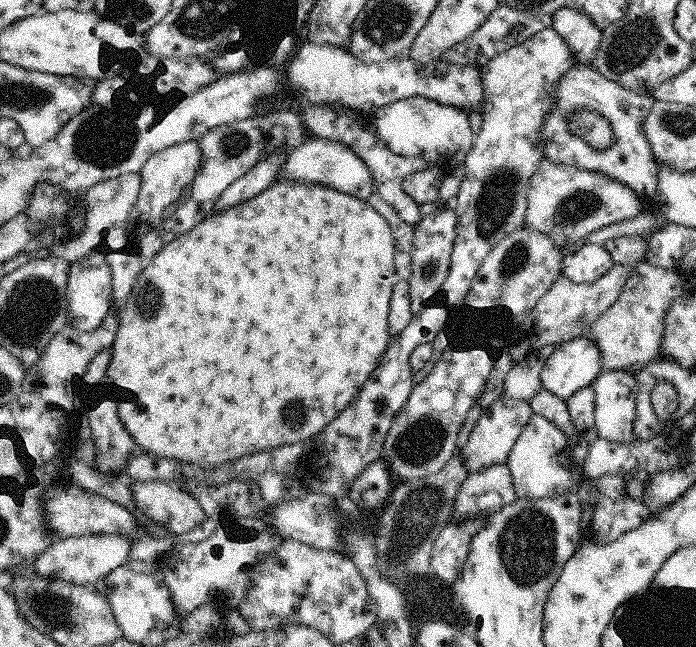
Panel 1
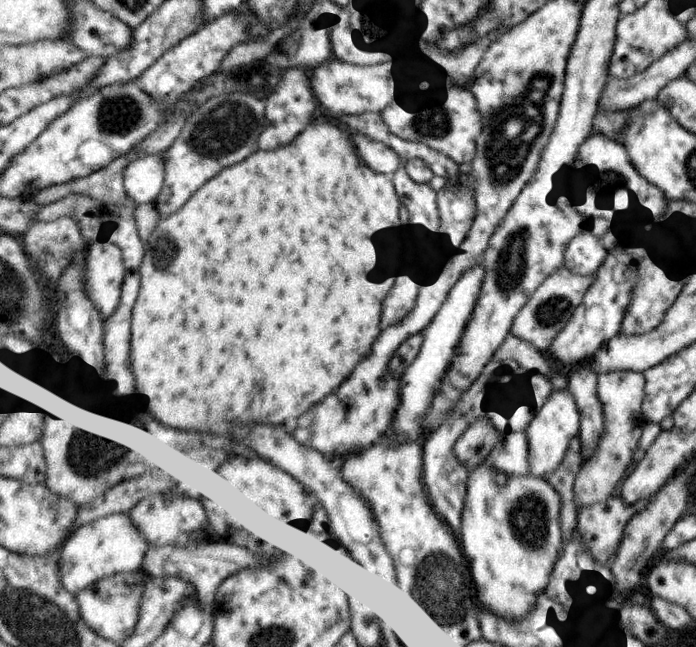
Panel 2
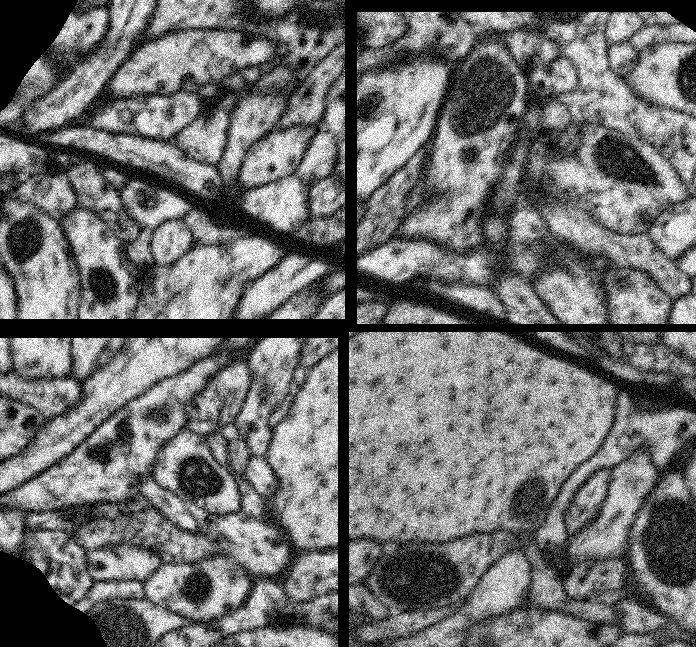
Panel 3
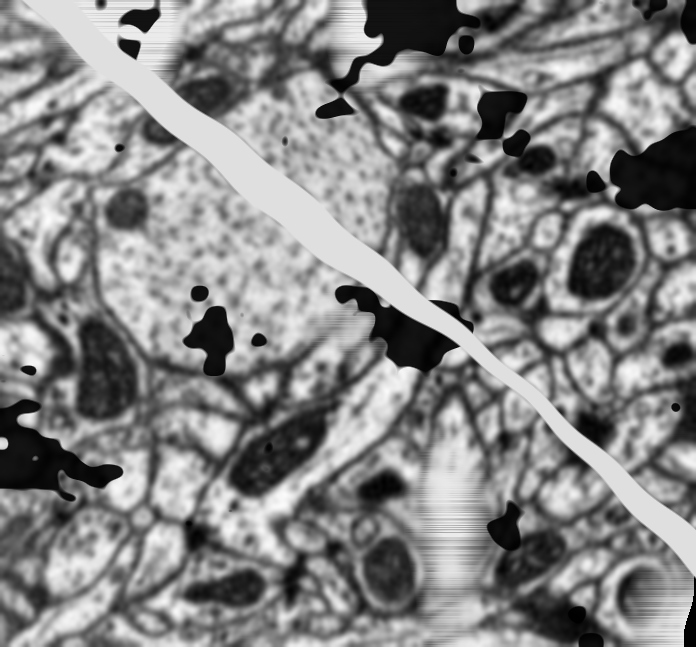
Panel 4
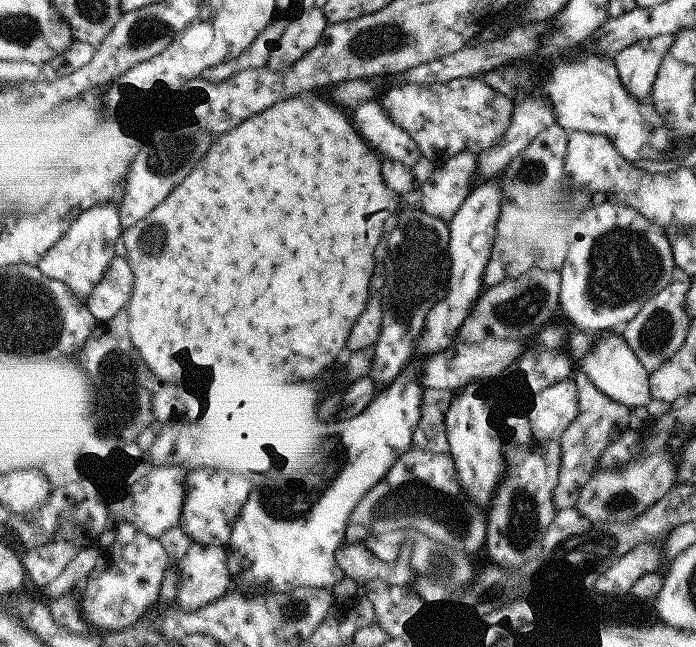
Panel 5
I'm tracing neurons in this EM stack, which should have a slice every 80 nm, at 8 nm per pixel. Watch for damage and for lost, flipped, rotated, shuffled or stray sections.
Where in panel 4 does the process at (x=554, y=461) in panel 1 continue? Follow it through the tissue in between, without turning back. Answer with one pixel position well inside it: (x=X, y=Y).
(x=521, y=406)

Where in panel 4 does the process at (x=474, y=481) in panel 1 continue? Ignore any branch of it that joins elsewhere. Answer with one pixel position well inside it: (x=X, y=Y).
(x=490, y=423)

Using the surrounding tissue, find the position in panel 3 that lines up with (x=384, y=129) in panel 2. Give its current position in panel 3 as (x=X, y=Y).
(x=244, y=498)

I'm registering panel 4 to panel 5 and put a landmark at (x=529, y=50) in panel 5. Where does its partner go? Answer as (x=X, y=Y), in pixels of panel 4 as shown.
(x=552, y=44)

